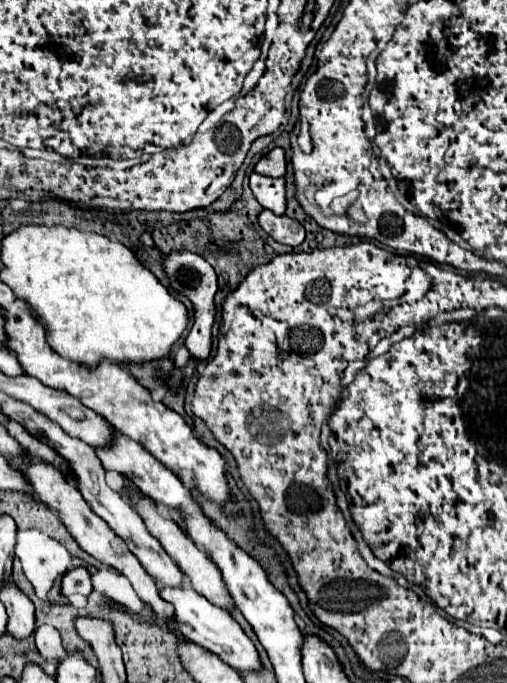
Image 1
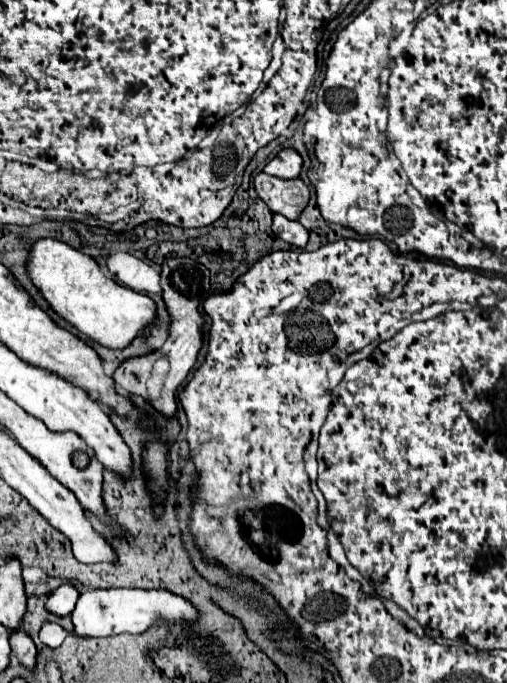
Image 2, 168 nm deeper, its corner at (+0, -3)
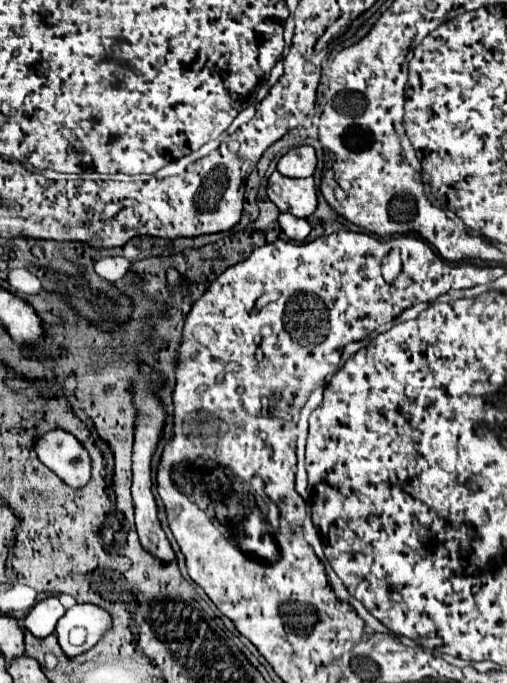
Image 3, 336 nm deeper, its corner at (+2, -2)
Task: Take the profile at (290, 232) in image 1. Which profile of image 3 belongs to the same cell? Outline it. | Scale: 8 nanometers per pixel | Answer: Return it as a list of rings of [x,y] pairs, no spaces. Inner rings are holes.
[[[280,213],[278,221],[280,221],[282,231],[284,231],[292,241],[298,241],[298,243],[306,241],[306,237],[308,237],[308,233],[310,233],[310,223],[308,223],[306,219],[298,219],[298,217],[294,217],[294,215]]]

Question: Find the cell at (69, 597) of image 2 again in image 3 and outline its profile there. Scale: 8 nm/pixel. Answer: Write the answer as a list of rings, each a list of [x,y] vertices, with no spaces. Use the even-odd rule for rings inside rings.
[[[56,597],[42,599],[22,621],[22,629],[30,631],[34,637],[44,639],[54,633],[58,619],[64,615],[64,607]]]

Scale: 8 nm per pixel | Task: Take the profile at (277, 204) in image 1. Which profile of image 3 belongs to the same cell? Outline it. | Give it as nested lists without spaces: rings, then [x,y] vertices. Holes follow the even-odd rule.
[[[274,171],[268,179],[268,197],[280,211],[296,217],[310,217],[318,207],[314,177],[290,179]]]

